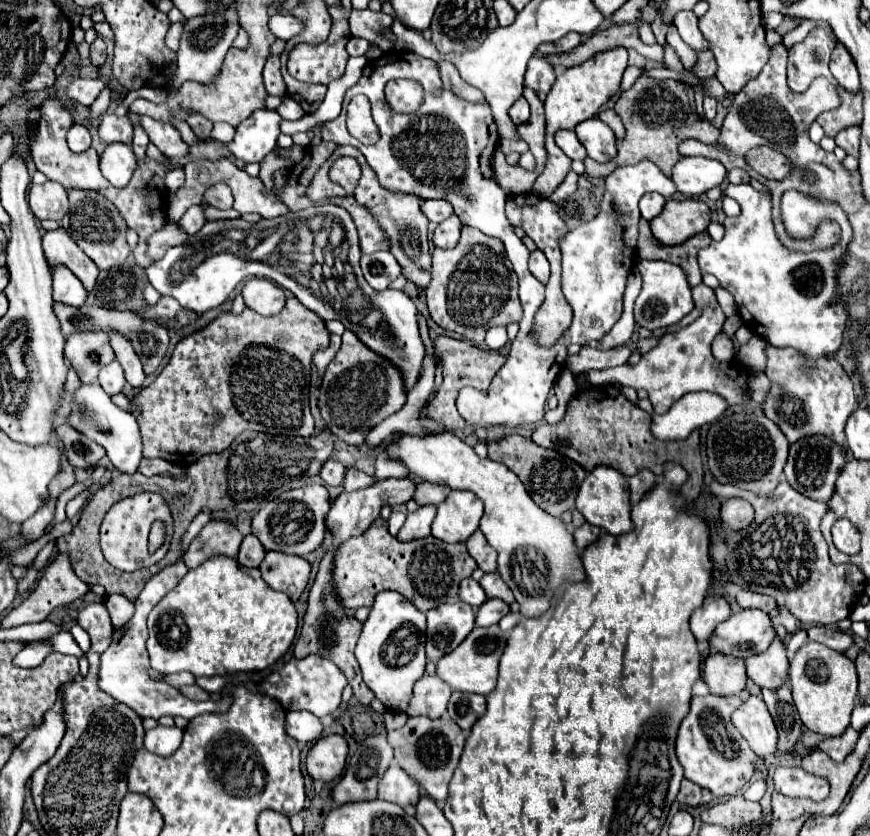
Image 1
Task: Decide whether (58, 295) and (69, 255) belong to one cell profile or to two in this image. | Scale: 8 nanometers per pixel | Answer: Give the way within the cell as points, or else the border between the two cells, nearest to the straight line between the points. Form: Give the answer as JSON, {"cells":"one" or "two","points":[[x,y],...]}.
{"cells":"two","points":[[52,271],[60,265],[65,266],[65,268],[71,270],[81,280],[88,292]]}

